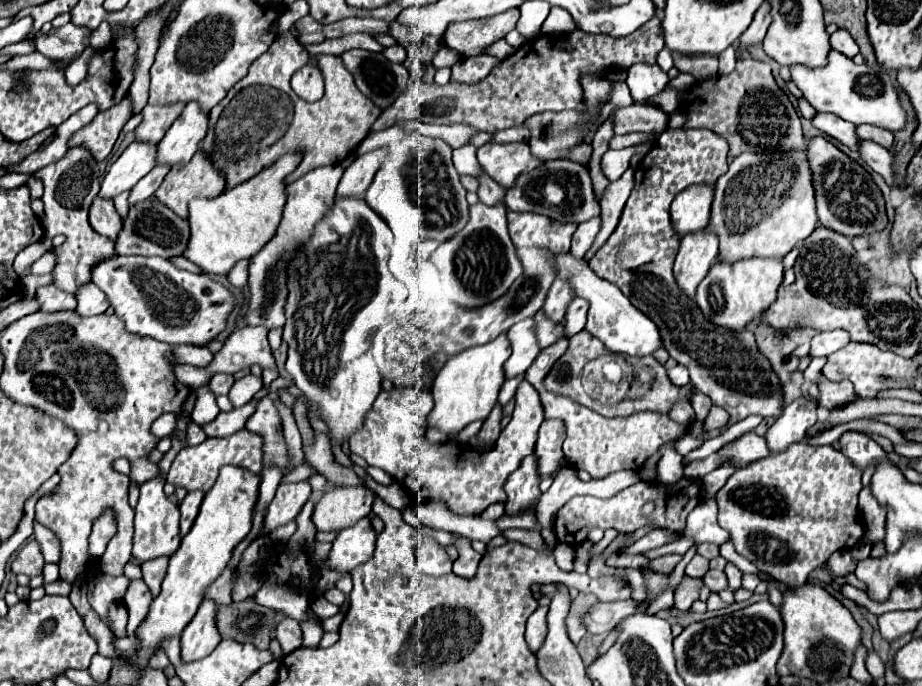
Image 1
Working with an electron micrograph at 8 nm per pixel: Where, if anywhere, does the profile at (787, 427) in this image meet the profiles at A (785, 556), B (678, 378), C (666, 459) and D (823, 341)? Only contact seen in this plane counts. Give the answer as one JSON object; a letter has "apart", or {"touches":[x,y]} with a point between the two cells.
{"A":{"touches":[787,448]},"B":"apart","C":"apart","D":"apart"}

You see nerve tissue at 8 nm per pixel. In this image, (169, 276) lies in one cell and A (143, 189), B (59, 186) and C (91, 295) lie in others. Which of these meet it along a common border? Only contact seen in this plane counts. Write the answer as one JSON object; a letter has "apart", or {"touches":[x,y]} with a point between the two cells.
{"A":"apart","B":{"touches":[96,263]},"C":{"touches":[101,291]}}

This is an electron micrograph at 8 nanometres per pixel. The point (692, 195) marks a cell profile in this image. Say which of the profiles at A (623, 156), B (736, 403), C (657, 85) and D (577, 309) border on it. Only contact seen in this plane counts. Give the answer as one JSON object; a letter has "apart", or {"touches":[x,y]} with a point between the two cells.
{"A":"apart","B":{"touches":[675,198]},"C":"apart","D":"apart"}

